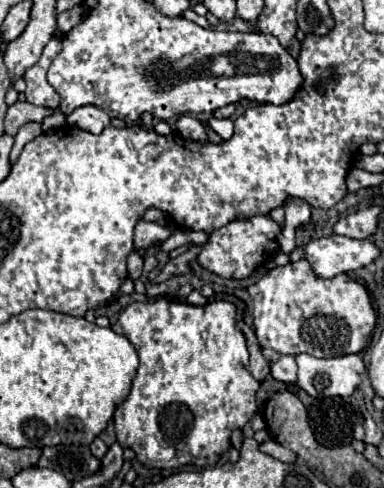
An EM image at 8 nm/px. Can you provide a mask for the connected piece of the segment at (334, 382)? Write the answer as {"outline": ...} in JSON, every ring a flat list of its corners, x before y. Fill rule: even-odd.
{"outline":[[296,355,298,385,312,397,348,397,366,371,360,355,316,358]]}

